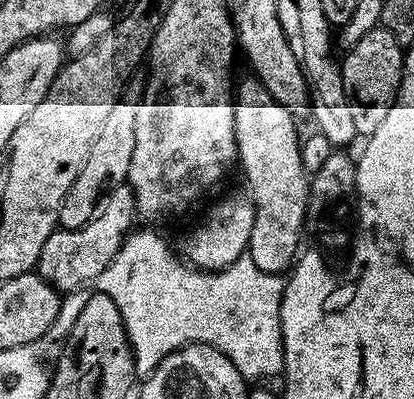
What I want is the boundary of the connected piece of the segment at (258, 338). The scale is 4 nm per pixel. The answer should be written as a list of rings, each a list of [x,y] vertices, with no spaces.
[[[137,232],[126,236],[121,249],[115,254],[113,261],[107,266],[107,270],[103,270],[103,274],[99,274],[96,283],[99,290],[103,294],[107,294],[112,300],[118,302],[126,302],[125,300],[133,300],[133,320],[131,316],[131,347],[133,350],[133,370],[138,377],[144,378],[150,376],[155,370],[155,366],[159,366],[159,362],[163,362],[163,358],[167,358],[167,354],[171,354],[175,350],[185,347],[186,344],[209,344],[215,350],[219,350],[227,358],[231,358],[231,362],[239,370],[239,374],[247,382],[257,382],[260,376],[277,376],[280,377],[285,371],[285,351],[283,350],[283,342],[281,341],[281,299],[285,293],[286,277],[275,272],[264,272],[259,270],[259,266],[255,266],[255,262],[251,262],[248,254],[240,256],[230,268],[222,268],[220,270],[202,270],[190,266],[176,251],[175,253],[169,249],[169,244],[157,232]]]

